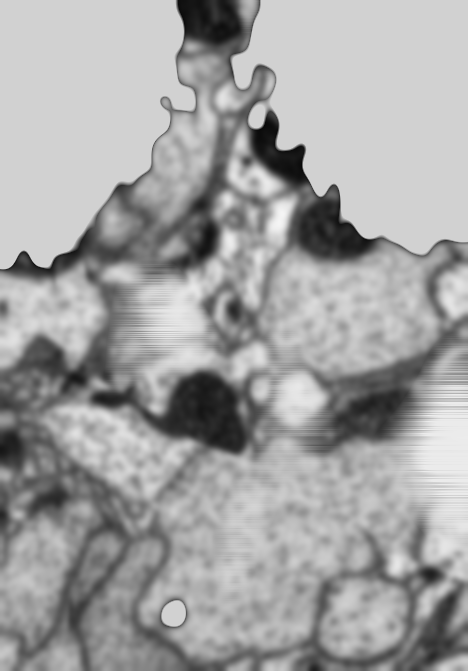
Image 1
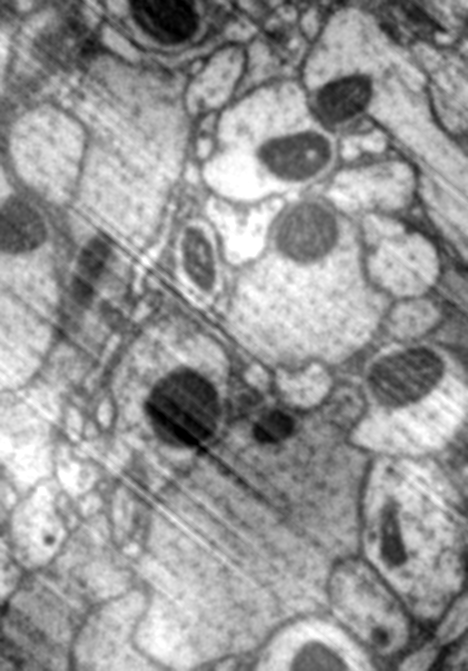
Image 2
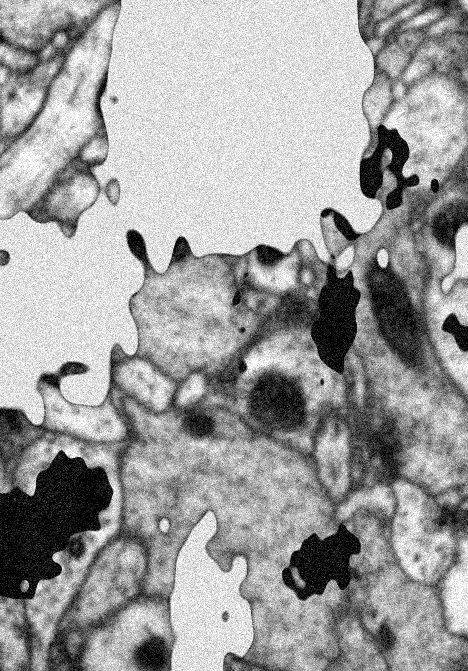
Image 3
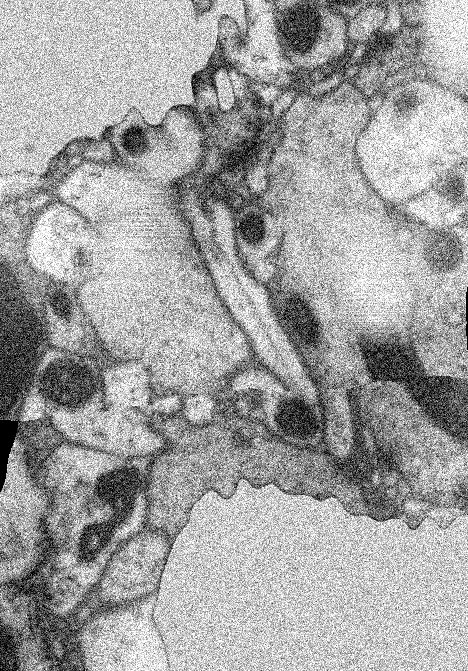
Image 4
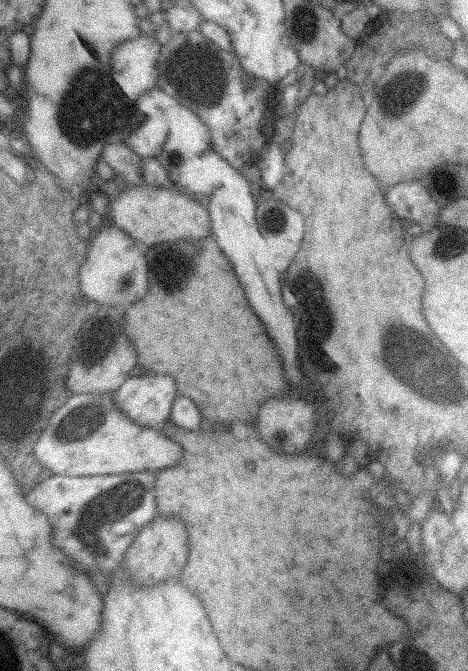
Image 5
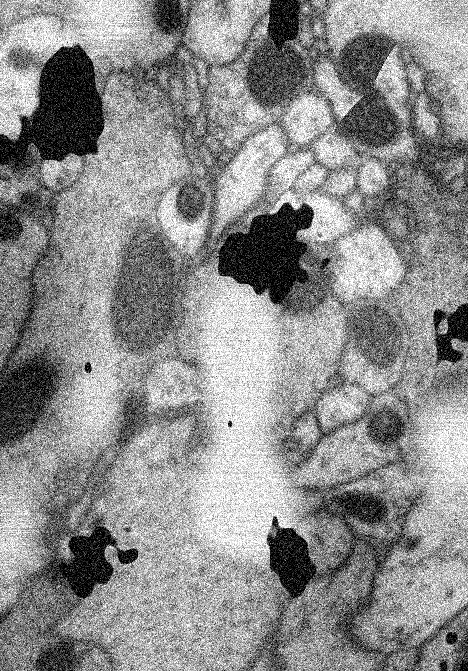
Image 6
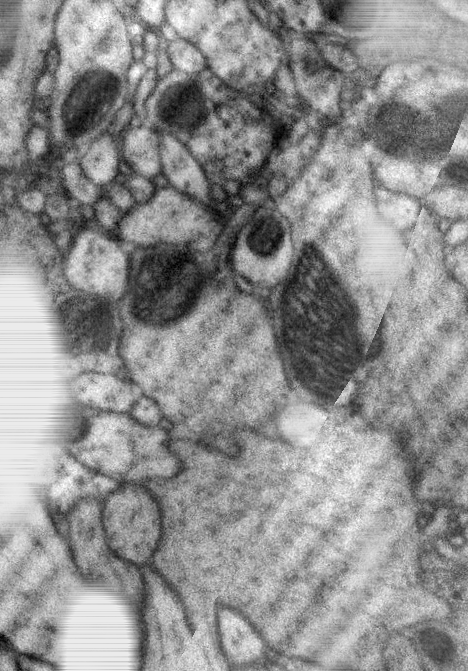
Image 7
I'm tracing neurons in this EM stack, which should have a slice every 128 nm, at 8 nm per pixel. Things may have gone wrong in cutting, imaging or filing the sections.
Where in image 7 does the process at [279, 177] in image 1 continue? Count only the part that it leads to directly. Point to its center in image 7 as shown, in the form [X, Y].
[142, 152]

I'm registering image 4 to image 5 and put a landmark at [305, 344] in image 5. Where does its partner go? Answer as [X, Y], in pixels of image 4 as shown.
[277, 322]

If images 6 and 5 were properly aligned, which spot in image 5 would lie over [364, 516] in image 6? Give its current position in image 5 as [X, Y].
[112, 513]

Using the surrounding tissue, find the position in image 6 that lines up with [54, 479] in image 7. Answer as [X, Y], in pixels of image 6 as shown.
[392, 487]

